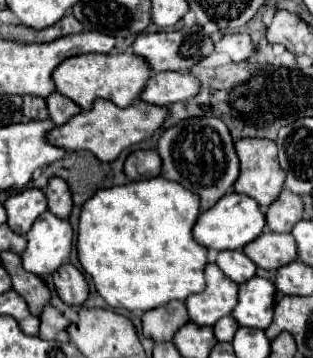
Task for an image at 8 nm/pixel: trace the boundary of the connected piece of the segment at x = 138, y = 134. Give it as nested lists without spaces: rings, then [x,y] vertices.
[[[99,98],[99,100],[95,100],[95,104],[89,112],[81,112],[81,114],[73,116],[67,124],[57,126],[53,132],[49,132],[47,138],[51,144],[61,146],[65,150],[89,150],[101,162],[113,162],[125,148],[151,138],[169,118],[167,112],[169,112],[169,108],[155,106],[155,104],[149,104],[143,100],[137,100],[127,108],[117,108],[111,100]]]

